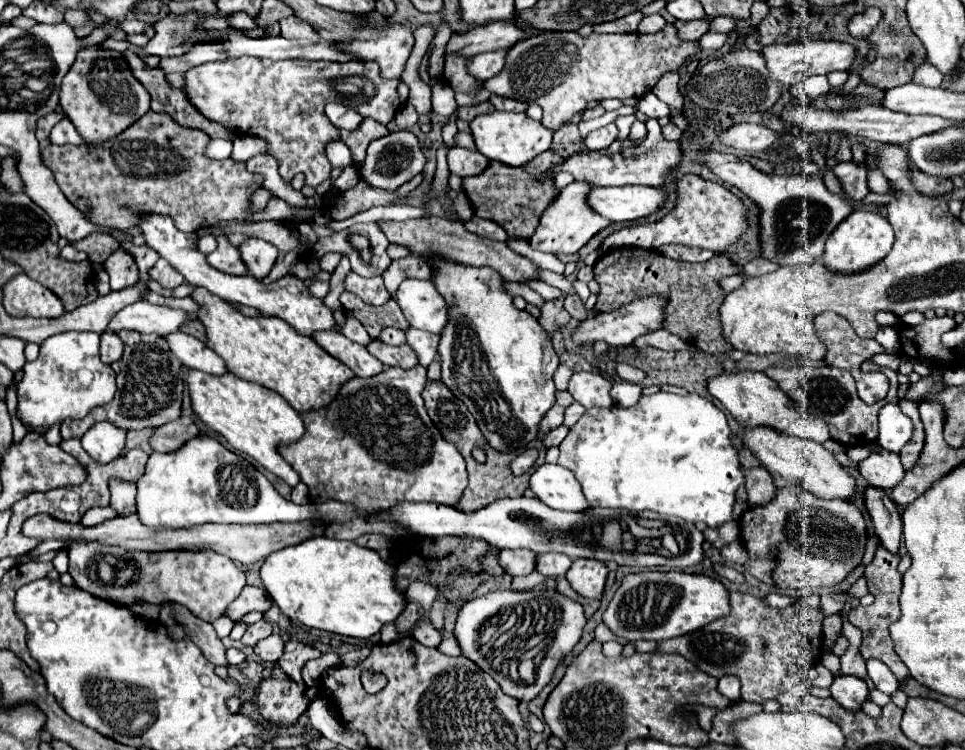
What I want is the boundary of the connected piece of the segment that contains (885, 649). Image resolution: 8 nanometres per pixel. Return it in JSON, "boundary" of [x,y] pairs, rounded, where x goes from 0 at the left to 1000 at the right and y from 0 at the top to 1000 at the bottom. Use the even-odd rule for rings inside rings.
{"boundary":[[[913,725],[909,728],[909,736],[907,736],[907,744],[905,749],[896,757],[896,771],[898,771],[898,779],[901,779],[901,789],[907,795],[907,803],[903,808],[888,808],[888,811],[882,811],[880,816],[880,829],[884,835],[888,835],[892,843],[894,843],[894,856],[892,856],[892,875],[896,880],[901,877],[909,877],[913,883],[917,883],[923,896],[927,899],[930,907],[940,907],[944,904],[940,888],[934,883],[934,877],[927,872],[925,867],[925,853],[921,848],[921,835],[925,829],[932,827],[934,821],[934,813],[932,813],[932,792],[934,792],[934,765],[930,763],[930,752],[932,752],[932,741],[921,736],[919,731],[915,731]]]}

